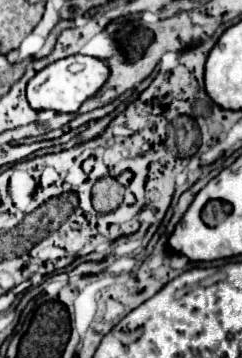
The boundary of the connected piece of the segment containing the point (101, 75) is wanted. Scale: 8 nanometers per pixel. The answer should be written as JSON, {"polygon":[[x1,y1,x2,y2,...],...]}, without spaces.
{"polygon":[[68,56,58,62,52,62,40,70,26,88,28,104,34,110,54,110,54,112,78,112,80,104,98,92,98,88,108,78,108,66,100,58,90,56]]}

